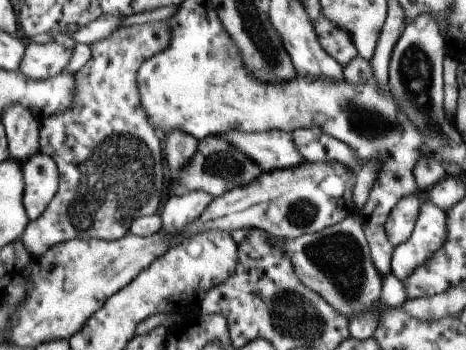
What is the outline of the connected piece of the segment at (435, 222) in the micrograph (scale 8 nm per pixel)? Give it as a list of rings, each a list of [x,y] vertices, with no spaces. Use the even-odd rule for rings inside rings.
[[[423,198],[408,240],[393,247],[390,272],[402,283],[418,264],[438,250],[446,236],[446,213]]]

